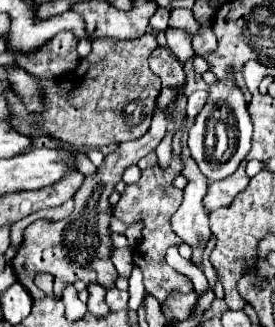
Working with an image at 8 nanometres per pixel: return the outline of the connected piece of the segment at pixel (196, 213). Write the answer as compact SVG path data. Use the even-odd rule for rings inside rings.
M181 157L185 163L183 175L189 179L189 185L185 187L185 199L181 207L171 217L173 231L193 249L191 261L201 267L203 265L203 251L207 241L211 239L209 231L209 215L203 207L203 197L207 191L207 179L197 171L197 163L193 163L191 157Z

